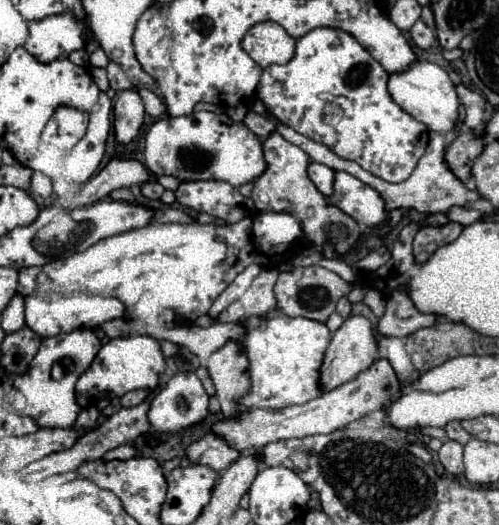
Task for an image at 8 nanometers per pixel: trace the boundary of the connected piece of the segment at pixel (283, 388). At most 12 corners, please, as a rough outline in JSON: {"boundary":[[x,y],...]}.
{"boundary":[[270,318],[246,334],[252,390],[240,408],[322,394],[322,322]]}

